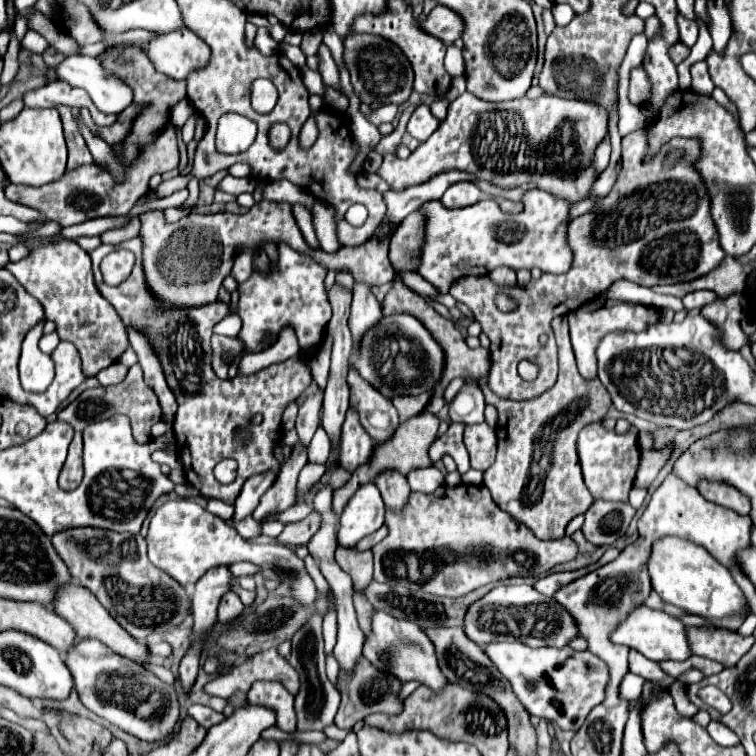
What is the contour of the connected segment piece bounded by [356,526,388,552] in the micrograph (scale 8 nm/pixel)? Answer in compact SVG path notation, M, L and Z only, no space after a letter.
M382 526L382 528L380 528L380 530L376 530L374 534L366 536L366 538L356 546L356 550L360 550L360 552L362 552L362 550L370 550L370 548L374 548L380 540L384 540L384 536L386 536L386 534L388 534L388 528L386 528L386 526Z

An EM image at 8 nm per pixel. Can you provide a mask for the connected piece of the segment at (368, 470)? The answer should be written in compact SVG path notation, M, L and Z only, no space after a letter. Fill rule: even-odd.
M424 410L422 416L412 416L412 420L400 422L398 428L396 428L396 432L394 432L394 436L392 436L390 440L386 440L386 442L374 442L376 448L372 450L372 460L370 460L368 464L362 464L360 468L356 468L354 474L352 474L352 478L348 480L348 484L342 486L342 488L338 488L338 490L334 492L334 504L332 504L334 510L340 514L342 508L346 506L346 502L350 500L350 496L356 492L356 488L358 488L362 482L372 482L374 476L376 476L378 472L382 472L382 470L392 468L392 470L400 470L402 474L406 474L406 472L414 470L414 468L430 466L432 460L428 462L428 448L430 448L430 444L436 440L438 424L440 424L438 418L436 418L434 414L430 414L430 412Z

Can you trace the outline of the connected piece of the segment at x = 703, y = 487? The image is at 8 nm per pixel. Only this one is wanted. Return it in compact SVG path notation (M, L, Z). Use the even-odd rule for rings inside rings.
M702 482L698 486L698 490L700 490L700 494L706 500L716 502L716 504L720 504L724 508L732 508L738 514L748 514L750 512L750 500L744 498L744 496L740 496L740 492L734 490L728 484L720 484L720 482L708 484L708 482Z

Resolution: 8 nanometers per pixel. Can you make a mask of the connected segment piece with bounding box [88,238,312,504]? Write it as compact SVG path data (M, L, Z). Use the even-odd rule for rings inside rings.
M140 238L126 240L118 246L98 246L88 256L92 260L94 280L100 288L100 294L116 308L116 312L122 316L126 326L136 326L142 332L146 332L160 356L168 386L178 400L178 412L174 420L174 434L176 434L176 446L186 480L200 490L202 496L218 498L226 504L234 504L236 496L240 494L242 486L250 476L262 474L266 470L280 470L280 462L272 456L272 450L276 442L282 436L282 412L284 408L296 400L308 386L310 386L310 368L306 362L300 360L300 356L294 356L282 364L268 366L252 376L236 376L234 380L220 380L210 366L212 348L210 348L210 336L214 324L218 324L228 314L228 304L214 302L200 308L186 308L186 310L160 310L152 294L148 292L144 284L144 272L140 264L140 252L142 242ZM116 248L126 248L134 252L136 262L130 272L130 276L118 284L118 286L106 286L102 282L100 274L100 260ZM252 414L264 414L264 422L260 426L250 424ZM246 428L250 432L248 440L238 440L236 430ZM232 458L238 462L238 476L232 484L220 484L214 478L214 466L220 460Z

